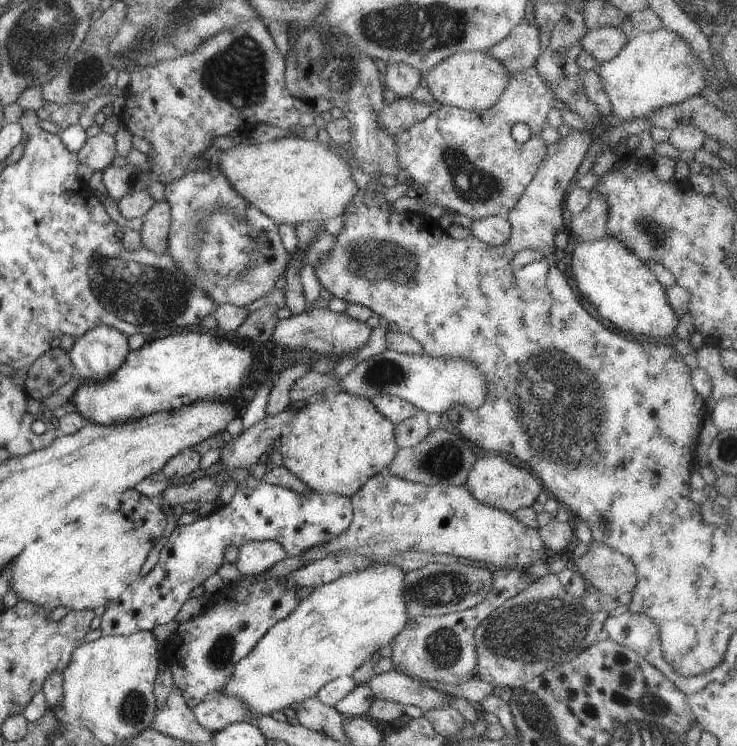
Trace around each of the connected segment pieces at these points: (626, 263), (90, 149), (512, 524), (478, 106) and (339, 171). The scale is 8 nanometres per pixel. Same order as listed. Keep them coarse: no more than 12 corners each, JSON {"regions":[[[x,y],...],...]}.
{"regions":[[[605,233],[566,261],[581,298],[617,328],[673,336],[665,287]],[[86,138],[78,164],[102,172],[116,157],[114,138]],[[374,474],[352,518],[307,548],[406,550],[524,571],[546,560],[536,529],[463,485]],[[483,51],[451,54],[422,84],[439,104],[487,110],[510,73]],[[317,140],[218,151],[235,194],[277,225],[340,215],[351,166]]]}

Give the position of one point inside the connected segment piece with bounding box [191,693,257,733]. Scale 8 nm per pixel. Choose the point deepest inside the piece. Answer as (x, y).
(213, 713)

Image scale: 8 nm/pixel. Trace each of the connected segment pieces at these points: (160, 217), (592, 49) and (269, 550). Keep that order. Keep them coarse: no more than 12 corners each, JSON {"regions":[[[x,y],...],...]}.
{"regions":[[[154,201],[141,217],[140,243],[168,250],[170,206]],[[619,27],[586,29],[580,52],[602,63],[628,39]],[[249,540],[237,549],[241,575],[263,574],[287,554],[278,542]]]}

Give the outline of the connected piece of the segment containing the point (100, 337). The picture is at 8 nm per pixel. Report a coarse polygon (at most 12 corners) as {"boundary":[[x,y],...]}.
{"boundary":[[107,325],[77,338],[68,356],[82,382],[109,378],[129,352]]}

